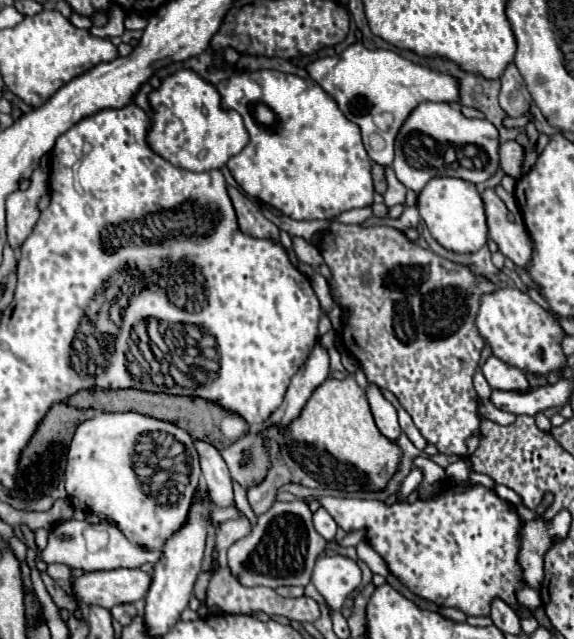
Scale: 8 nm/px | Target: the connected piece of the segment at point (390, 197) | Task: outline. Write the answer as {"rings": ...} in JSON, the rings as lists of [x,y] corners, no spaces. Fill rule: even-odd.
{"rings":[[[391,166],[385,170],[385,176],[387,176],[387,192],[385,192],[385,204],[387,206],[395,206],[395,204],[405,204],[405,194],[407,194],[407,188],[397,180],[397,176],[393,174]]]}

